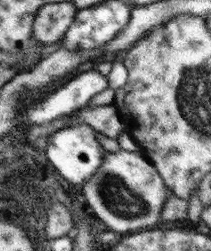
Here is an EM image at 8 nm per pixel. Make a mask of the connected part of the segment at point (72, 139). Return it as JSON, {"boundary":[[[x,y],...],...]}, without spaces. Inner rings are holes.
{"boundary":[[[76,124],[52,133],[48,137],[45,153],[59,174],[78,189],[82,188],[87,180],[91,180],[93,174],[97,174],[99,168],[103,166],[103,158],[107,151],[96,139],[94,128],[88,124]]]}

